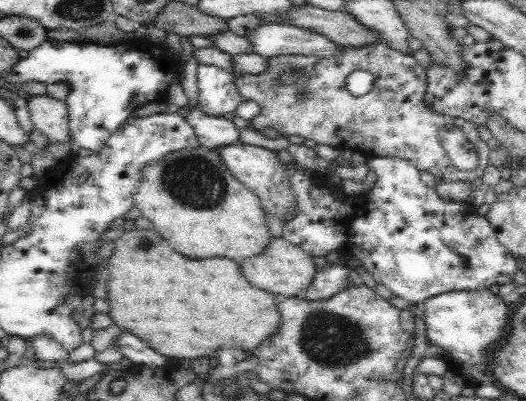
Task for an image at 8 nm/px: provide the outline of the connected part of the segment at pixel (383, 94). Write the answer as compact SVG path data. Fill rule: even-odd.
M373 42L362 46L341 46L336 54L323 58L315 55L281 54L266 57L264 61L267 71L257 75L243 74L243 77L234 79L235 88L241 95L241 102L251 101L259 106L259 115L249 120L249 126L256 132L264 134L266 128L269 128L279 133L281 137L301 137L316 142L317 146L338 150L350 149L365 155L368 159L377 157L406 159L415 164L419 173L431 173L436 183L475 182L479 177L483 177L493 151L485 141L481 140L479 129L474 123L459 117L437 115L429 105L425 105L425 89L428 82L426 68L408 53L399 53L384 43ZM357 70L369 71L375 77L373 91L362 97L349 94L345 88L347 75ZM446 126L457 127L463 131L469 142L479 150L479 165L475 171L459 171L452 166L439 142L439 133Z

